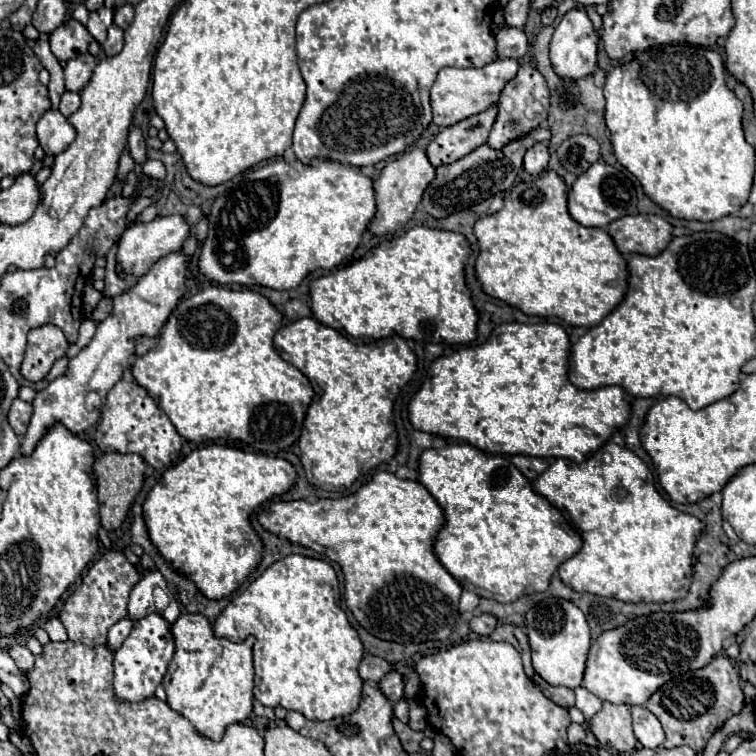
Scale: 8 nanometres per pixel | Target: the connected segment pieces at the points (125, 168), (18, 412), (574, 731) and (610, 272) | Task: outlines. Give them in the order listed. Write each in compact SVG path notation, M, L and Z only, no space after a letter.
M125 150L123 156L121 156L121 162L119 162L119 172L117 172L119 176L117 176L117 178L119 178L119 180L125 180L127 174L129 174L133 168L135 168L135 162L133 162L133 158L129 156L129 150Z
M15 398L15 402L11 404L11 410L9 410L9 424L15 430L15 434L21 436L21 434L27 432L31 412L33 412L33 406L29 402L23 402L21 398Z
M572 722L567 728L567 738L569 745L581 743L586 737L586 730L583 725Z
M553 170L545 172L539 180L517 184L505 198L503 210L491 216L483 216L475 224L475 236L481 250L475 270L483 290L489 296L505 300L525 314L559 318L571 326L591 328L597 326L625 298L629 286L629 270L627 260L603 228L581 226L569 216L567 192L569 186Z

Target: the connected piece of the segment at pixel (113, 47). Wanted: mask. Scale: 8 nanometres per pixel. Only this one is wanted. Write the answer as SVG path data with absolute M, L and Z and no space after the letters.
M111 24L107 31L107 40L103 44L103 50L107 56L115 56L115 54L119 54L121 48L123 48L123 30L117 24Z

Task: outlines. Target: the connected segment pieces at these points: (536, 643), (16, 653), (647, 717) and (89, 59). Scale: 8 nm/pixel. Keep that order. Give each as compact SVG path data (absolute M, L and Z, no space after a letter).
M547 598L527 612L527 636L533 652L535 672L551 686L577 688L583 682L591 630L585 614L565 598Z
M11 644L11 646L7 646L7 650L9 650L9 654L11 654L11 658L15 660L15 664L19 666L19 670L21 672L25 672L25 670L31 670L31 666L33 666L33 654L25 648L25 646L21 646L21 644Z
M631 706L631 714L633 714L633 730L637 740L645 748L659 748L665 740L665 732L657 716L651 714L645 706Z
M83 54L83 56L67 62L67 66L65 66L65 88L71 92L81 92L81 88L89 82L95 64L97 64L97 60L91 54Z

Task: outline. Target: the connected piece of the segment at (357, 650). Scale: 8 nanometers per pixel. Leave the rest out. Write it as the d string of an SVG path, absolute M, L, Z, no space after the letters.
M291 554L271 564L243 594L241 604L231 602L217 618L213 630L219 638L245 640L249 634L257 638L253 646L255 688L253 696L269 708L283 706L301 712L309 720L333 720L337 716L353 714L359 708L363 680L359 676L359 662L363 658L363 644L357 630L349 624L345 610L337 604L339 580L335 568L317 558Z

